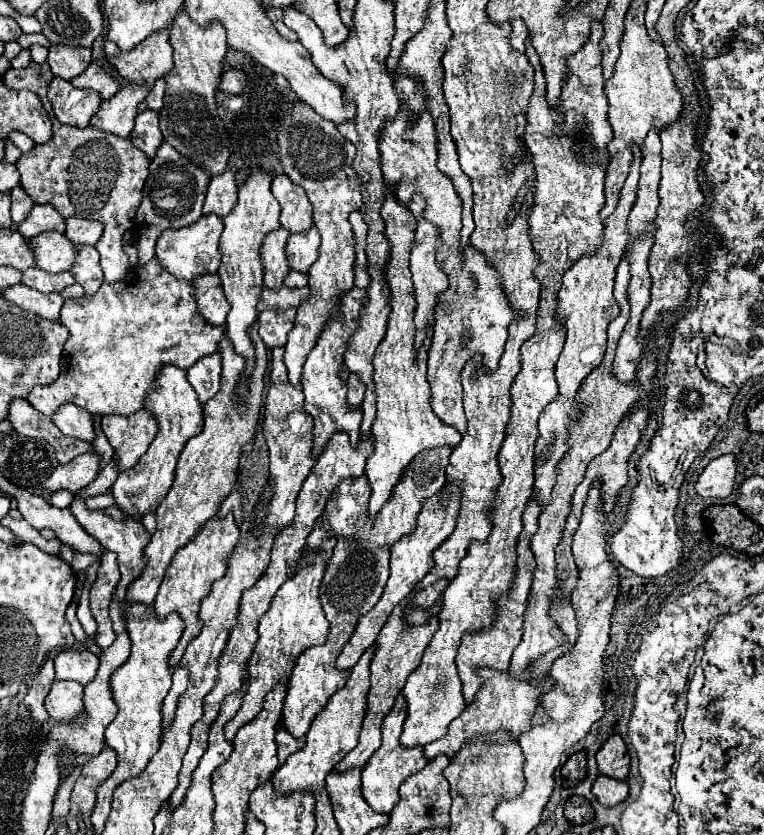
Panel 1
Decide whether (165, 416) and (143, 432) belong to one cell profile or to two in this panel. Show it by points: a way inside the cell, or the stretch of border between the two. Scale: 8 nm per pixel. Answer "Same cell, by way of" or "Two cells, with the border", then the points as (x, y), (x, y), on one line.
Two cells, with the border (128, 469), (134, 467), (139, 462), (139, 459), (147, 452), (151, 441), (153, 441), (154, 436), (157, 434), (155, 418), (143, 408)

